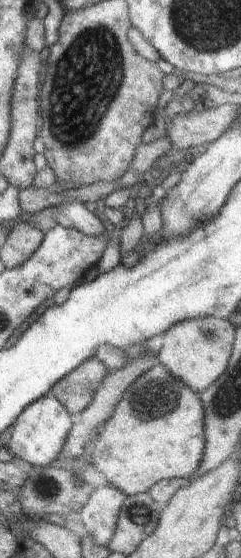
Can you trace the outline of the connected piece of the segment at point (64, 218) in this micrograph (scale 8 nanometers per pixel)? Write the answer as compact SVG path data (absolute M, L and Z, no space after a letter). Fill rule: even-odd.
M63 201L62 204L58 204L55 206L61 206L62 211L57 215L57 221L58 224L61 224L64 228L73 228L77 231L80 231L81 233L84 233L86 236L96 238L97 236L100 236L105 231L107 231L101 220L97 217L95 213L91 213L87 207L85 206L85 203L81 203L78 201L73 202L67 202Z

